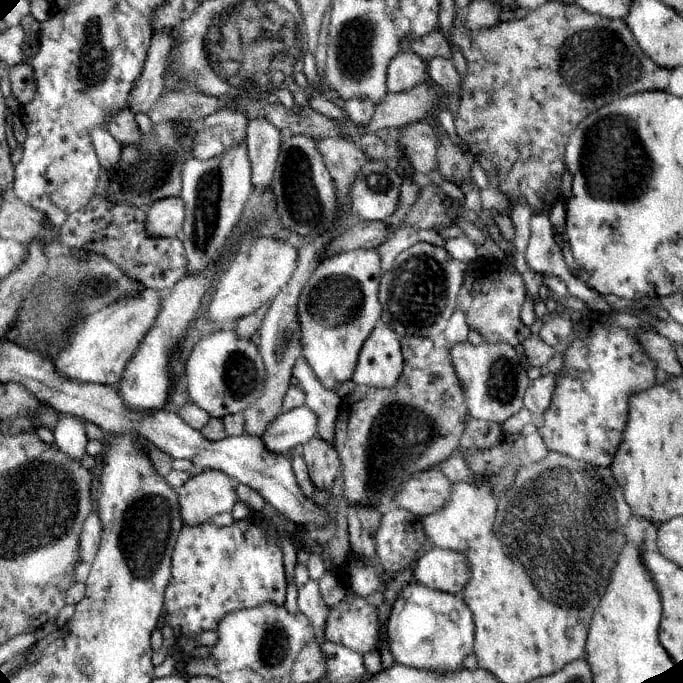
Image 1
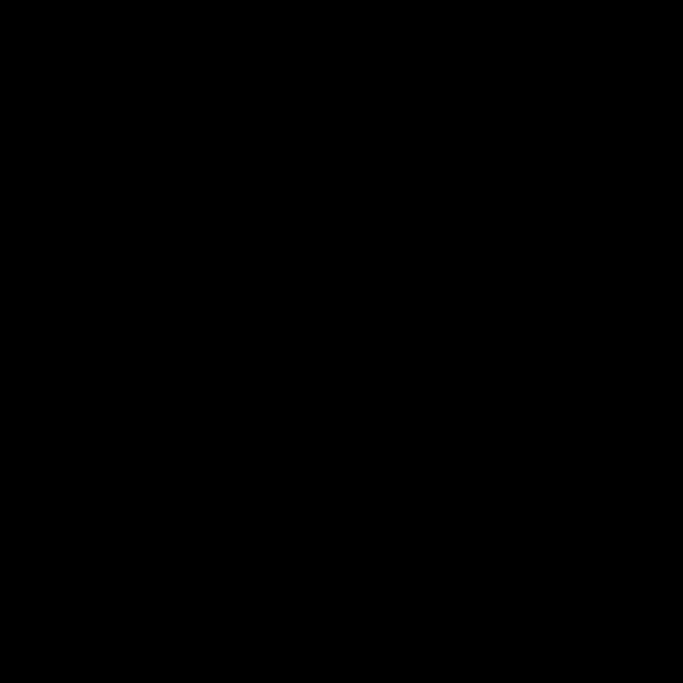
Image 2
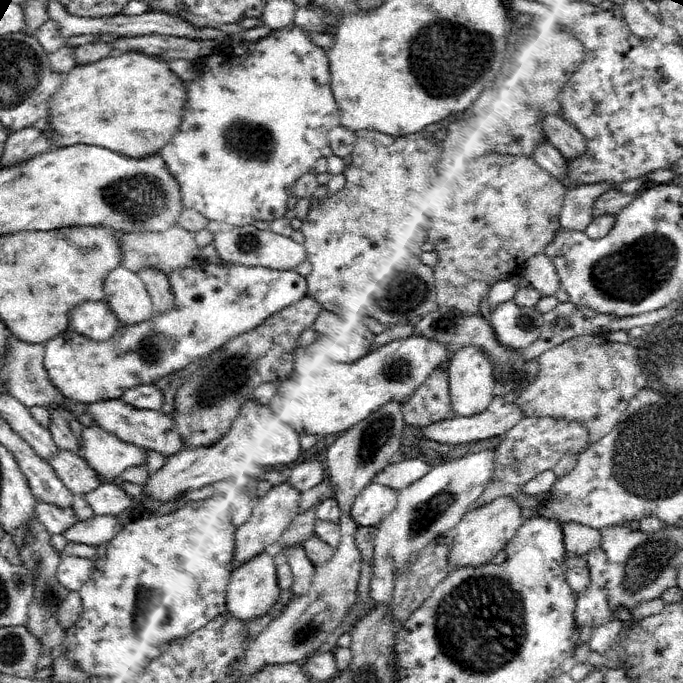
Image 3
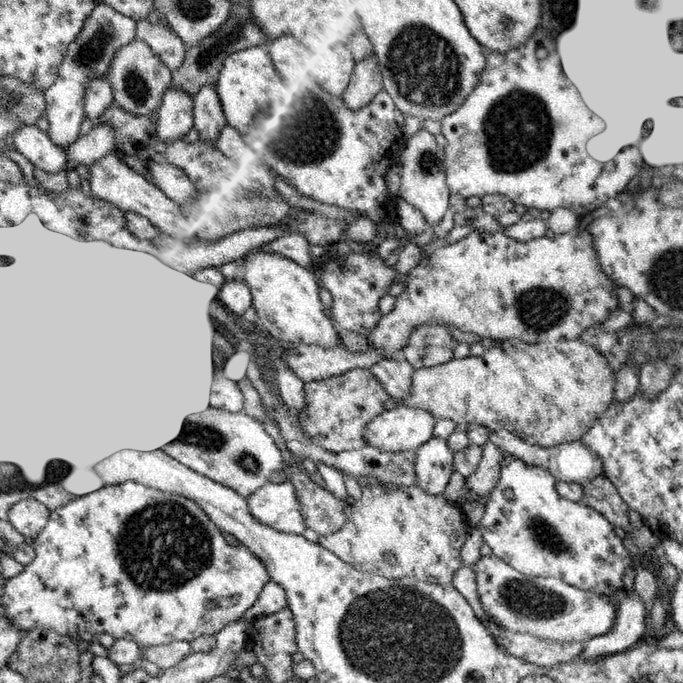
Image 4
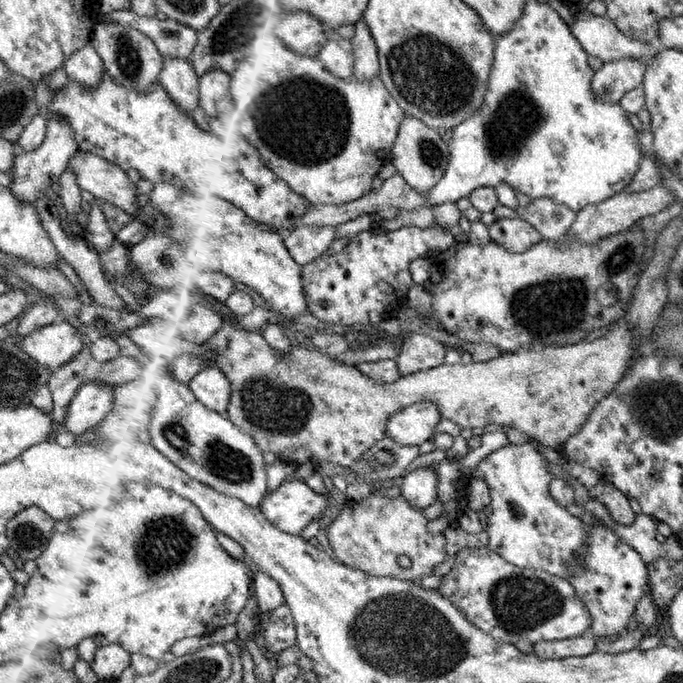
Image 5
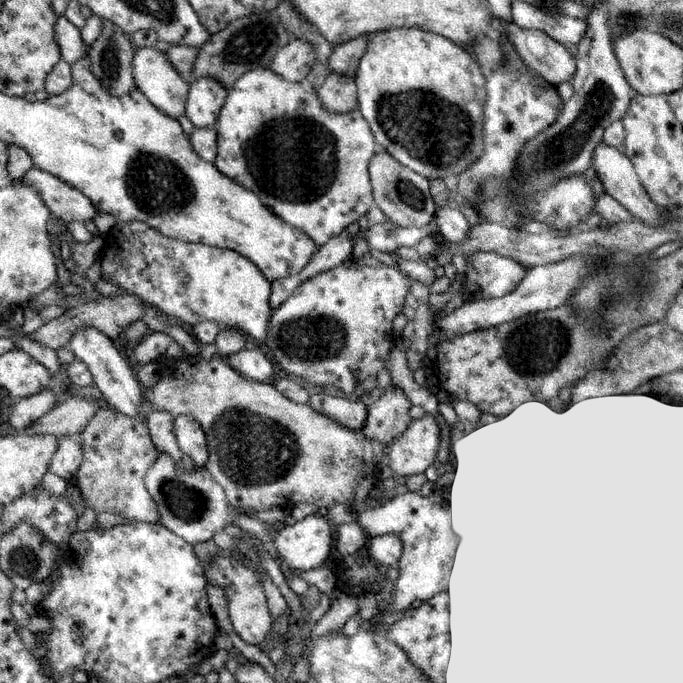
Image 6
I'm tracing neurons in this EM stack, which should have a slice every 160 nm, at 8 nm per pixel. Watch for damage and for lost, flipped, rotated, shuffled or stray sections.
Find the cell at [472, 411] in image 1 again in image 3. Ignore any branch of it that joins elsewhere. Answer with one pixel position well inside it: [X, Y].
[246, 244]

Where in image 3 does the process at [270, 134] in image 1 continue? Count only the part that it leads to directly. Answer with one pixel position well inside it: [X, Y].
[500, 417]

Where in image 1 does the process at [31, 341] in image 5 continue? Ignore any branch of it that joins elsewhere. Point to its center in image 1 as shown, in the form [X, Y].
[203, 494]

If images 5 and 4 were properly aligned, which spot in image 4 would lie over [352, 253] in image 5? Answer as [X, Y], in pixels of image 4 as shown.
[353, 255]

